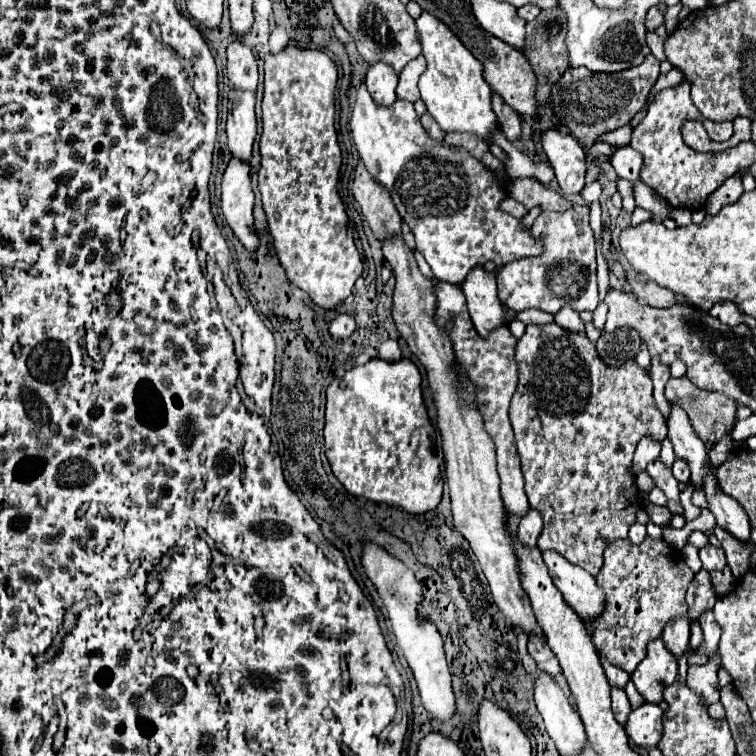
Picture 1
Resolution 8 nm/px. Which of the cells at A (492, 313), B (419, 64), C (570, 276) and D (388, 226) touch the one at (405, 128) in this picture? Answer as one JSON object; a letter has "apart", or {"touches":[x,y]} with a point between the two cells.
{"A":{"touches":[469,272]},"B":{"touches":[406,99]},"C":{"touches":[530,256]},"D":{"touches":[384,186]}}

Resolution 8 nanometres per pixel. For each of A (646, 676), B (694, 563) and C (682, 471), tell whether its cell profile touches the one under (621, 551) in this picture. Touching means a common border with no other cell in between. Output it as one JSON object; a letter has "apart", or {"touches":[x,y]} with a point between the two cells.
{"A":{"touches":[645,654]},"B":{"touches":[685,562]},"C":"apart"}

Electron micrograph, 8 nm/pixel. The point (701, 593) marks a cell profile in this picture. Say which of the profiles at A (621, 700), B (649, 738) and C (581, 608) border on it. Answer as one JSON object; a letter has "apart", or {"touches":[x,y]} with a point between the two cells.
{"A":"apart","B":"apart","C":"apart"}

